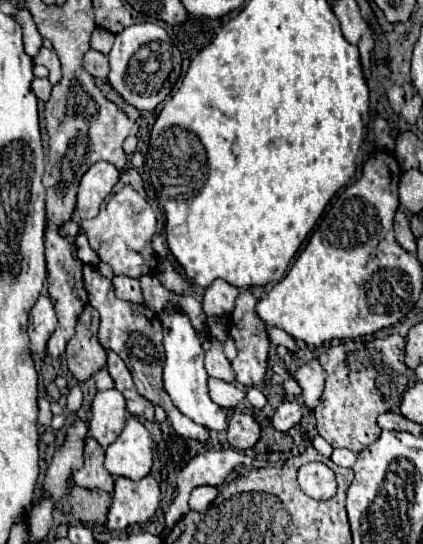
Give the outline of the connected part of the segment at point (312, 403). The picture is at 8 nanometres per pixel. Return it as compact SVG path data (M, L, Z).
M309 360L307 364L303 364L297 372L295 372L295 380L299 382L299 386L303 388L303 404L309 412L315 410L321 392L323 392L323 384L325 384L325 370L321 368L321 364L317 360Z

